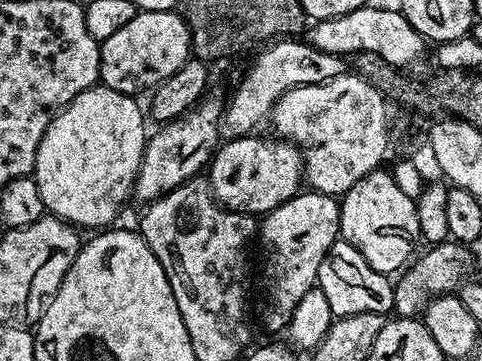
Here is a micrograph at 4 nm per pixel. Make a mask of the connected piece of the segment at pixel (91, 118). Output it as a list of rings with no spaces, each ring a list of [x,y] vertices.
[[[96,85],[85,89],[66,107],[45,129],[41,145],[37,145],[37,161],[33,178],[41,193],[44,208],[56,219],[71,224],[76,229],[107,229],[119,215],[123,202],[132,198],[135,179],[139,175],[139,166],[143,150],[147,147],[149,130],[143,124],[145,111],[139,108],[138,98],[134,94],[117,92],[116,89]]]

